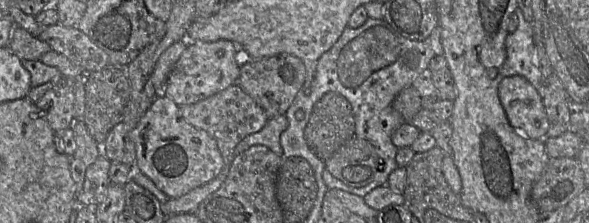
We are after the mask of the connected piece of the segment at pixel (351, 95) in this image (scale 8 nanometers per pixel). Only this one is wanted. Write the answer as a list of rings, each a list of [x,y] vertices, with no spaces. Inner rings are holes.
[[[369,18],[358,28],[346,27],[337,42],[318,60],[310,89],[301,89],[285,113],[288,127],[280,136],[283,157],[304,158],[316,172],[324,172],[325,162],[308,147],[304,130],[314,104],[327,92],[344,96],[354,113],[355,136],[368,140],[379,156],[378,172],[371,183],[360,188],[349,187],[349,193],[364,197],[377,187],[387,184],[392,171],[398,168],[397,148],[391,142],[391,133],[403,123],[402,116],[393,108],[396,96],[428,68],[429,62],[443,55],[440,30],[436,27],[422,41],[409,40],[397,34],[383,19]],[[294,139],[291,146],[290,140]]]

